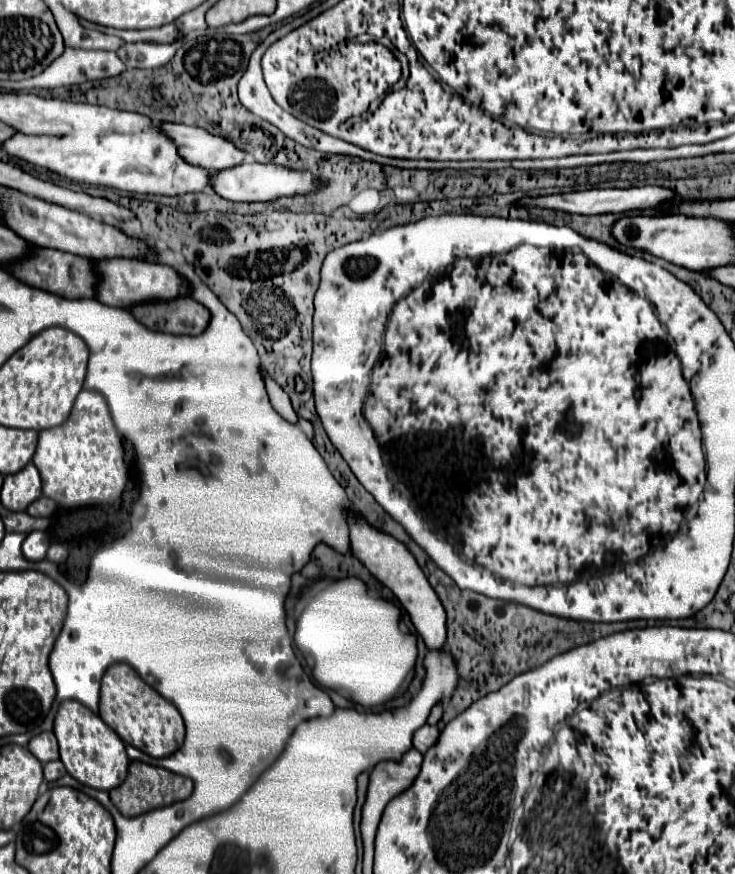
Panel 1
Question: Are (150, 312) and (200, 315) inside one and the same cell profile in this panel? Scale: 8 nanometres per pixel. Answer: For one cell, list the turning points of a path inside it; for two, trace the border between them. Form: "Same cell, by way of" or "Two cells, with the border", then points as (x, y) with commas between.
Same cell, by way of (175, 312)

